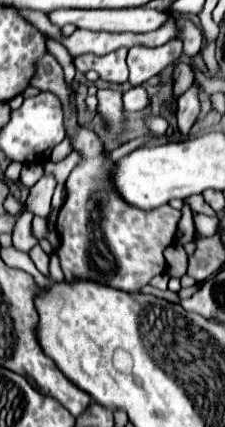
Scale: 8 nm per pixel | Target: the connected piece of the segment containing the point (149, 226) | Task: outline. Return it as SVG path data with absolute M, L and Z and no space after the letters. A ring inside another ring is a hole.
M46 53L38 59L36 73L30 79L30 85L40 89L40 91L56 93L62 99L62 103L66 107L66 131L68 131L66 135L72 137L74 151L80 151L84 157L84 161L70 173L68 181L66 181L68 195L66 195L66 203L62 205L58 221L56 221L56 229L60 235L60 247L56 249L56 255L60 259L60 267L64 271L66 281L72 283L72 281L86 279L86 281L94 281L98 285L108 285L108 287L114 287L114 289L120 289L126 293L140 291L144 285L150 283L152 277L166 271L166 261L164 261L162 251L174 243L176 223L178 223L182 213L172 209L170 205L162 205L154 211L138 211L136 207L126 207L126 203L122 203L122 199L114 199L114 191L106 191L106 181L102 179L102 175L106 175L106 167L110 167L110 161L104 157L100 137L90 129L78 127L76 115L70 111L70 103L68 103L70 91L64 83L64 71L62 71L62 65L56 61L54 55Z

